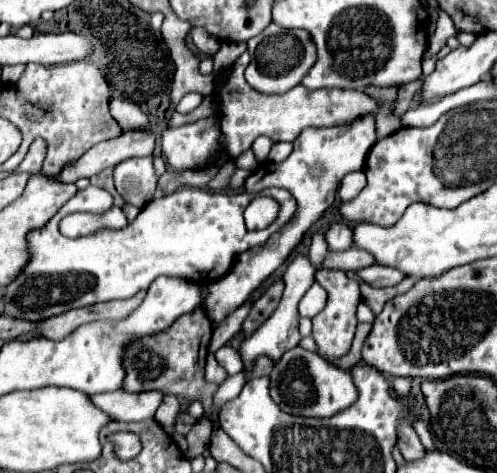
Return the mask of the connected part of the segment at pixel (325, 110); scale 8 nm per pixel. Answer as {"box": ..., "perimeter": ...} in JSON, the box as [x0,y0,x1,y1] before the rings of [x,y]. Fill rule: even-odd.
{"box":[215,53,377,159],"perimeter":[[[243,53],[233,67],[221,75],[219,89],[215,91],[219,101],[219,123],[227,137],[227,155],[235,159],[239,153],[247,151],[259,135],[267,135],[273,141],[295,141],[299,133],[307,127],[333,127],[349,123],[365,113],[377,109],[377,101],[361,91],[349,89],[307,89],[303,85],[293,87],[283,95],[265,95],[249,87],[243,73],[249,63],[249,53]]]}

